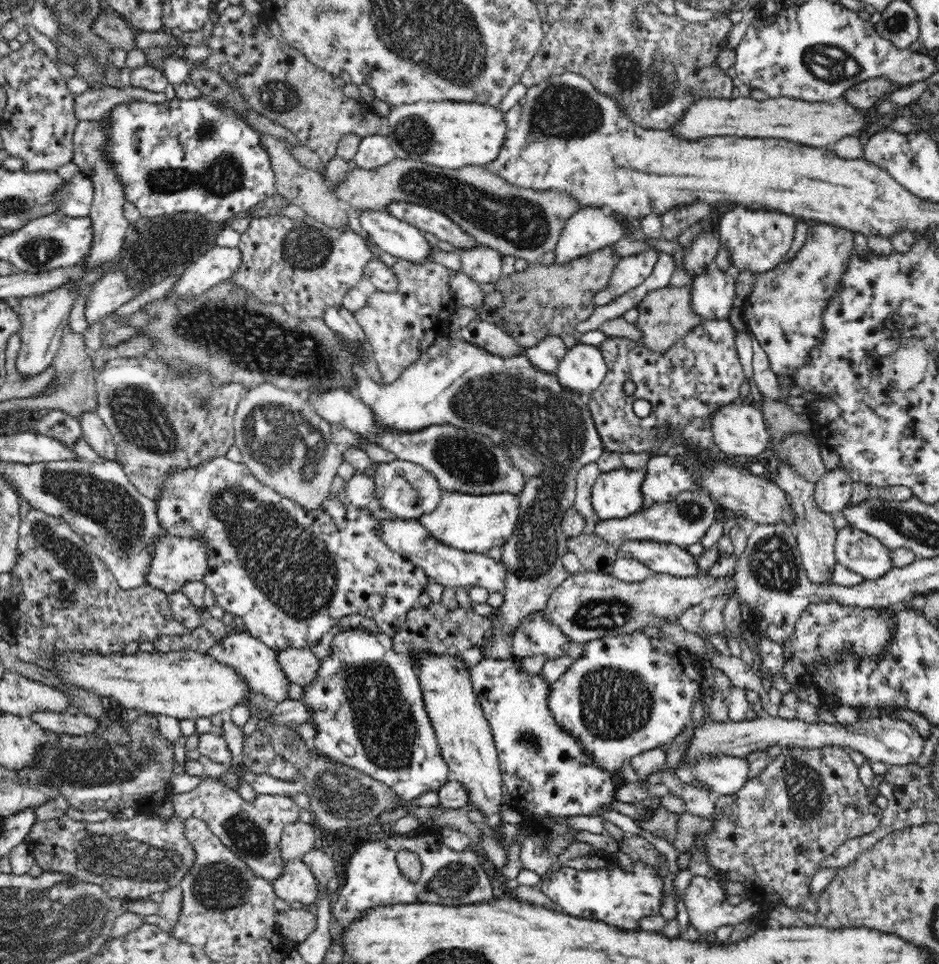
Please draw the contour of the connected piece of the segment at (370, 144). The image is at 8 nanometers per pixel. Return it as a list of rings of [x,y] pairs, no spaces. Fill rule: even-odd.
[[[376,134],[361,139],[354,160],[358,167],[369,171],[388,164],[396,157],[387,137]]]

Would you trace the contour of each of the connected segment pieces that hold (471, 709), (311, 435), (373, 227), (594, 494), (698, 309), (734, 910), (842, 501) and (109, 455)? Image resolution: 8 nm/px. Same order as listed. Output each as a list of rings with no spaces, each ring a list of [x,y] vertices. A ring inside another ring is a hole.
[[[418,653],[413,662],[418,665],[425,709],[435,729],[443,759],[448,763],[449,770],[454,772],[455,780],[466,787],[470,802],[487,816],[485,824],[499,833],[498,826],[502,822],[499,815],[503,800],[502,769],[490,725],[472,689],[471,672],[459,655],[448,653]]]
[[[272,383],[260,384],[247,390],[238,404],[234,416],[236,445],[242,454],[243,464],[264,485],[275,490],[304,509],[317,509],[330,495],[332,479],[338,474],[344,454],[338,450],[331,436],[331,424],[320,417],[308,402],[305,394],[280,390]]]
[[[357,210],[361,227],[380,250],[412,263],[431,260],[434,250],[419,228],[408,224],[387,210]]]
[[[646,467],[638,471],[631,469],[612,470],[602,473],[595,480],[591,492],[591,505],[600,520],[621,519],[638,512],[649,503],[643,498],[641,484],[646,476]]]
[[[720,269],[706,271],[693,278],[691,303],[694,312],[705,320],[730,316],[736,279]]]
[[[692,877],[683,896],[689,923],[698,932],[709,934],[716,932],[720,926],[738,925],[760,913],[760,901],[756,897],[748,898],[738,906],[729,904],[727,897],[718,880]]]
[[[837,467],[827,471],[814,483],[814,499],[824,513],[838,516],[850,503],[853,482],[846,474],[844,468]]]
[[[84,414],[80,420],[83,440],[94,449],[102,460],[118,462],[116,459],[116,443],[110,435],[110,430],[97,414]]]

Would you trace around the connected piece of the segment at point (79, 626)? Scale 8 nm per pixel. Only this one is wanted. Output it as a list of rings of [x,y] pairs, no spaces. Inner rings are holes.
[[[31,508],[20,521],[19,557],[10,571],[11,588],[22,588],[14,604],[14,632],[17,657],[40,668],[51,669],[54,654],[63,652],[96,652],[102,656],[122,651],[129,642],[152,642],[157,636],[189,634],[172,614],[167,594],[148,584],[140,589],[124,590],[118,586],[113,572],[98,558],[88,544],[70,529],[64,519]]]

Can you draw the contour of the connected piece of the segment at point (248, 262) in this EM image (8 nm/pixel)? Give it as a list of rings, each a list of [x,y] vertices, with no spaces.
[[[278,213],[269,217],[251,216],[250,226],[241,234],[237,249],[241,252],[241,261],[229,280],[235,286],[245,288],[247,296],[257,298],[262,304],[279,304],[287,314],[298,318],[323,318],[328,308],[342,306],[344,294],[360,282],[364,266],[374,258],[368,239],[352,231],[349,226],[330,228],[307,215],[297,220]]]

